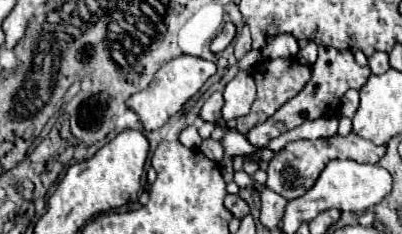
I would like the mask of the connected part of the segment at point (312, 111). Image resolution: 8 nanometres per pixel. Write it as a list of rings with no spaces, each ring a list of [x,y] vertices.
[[[319,46],[319,58],[317,62],[311,66],[311,80],[305,84],[305,88],[291,100],[287,100],[269,120],[265,120],[263,124],[255,126],[247,138],[253,146],[267,146],[269,140],[277,138],[279,134],[287,132],[287,130],[293,130],[297,126],[301,126],[303,122],[307,120],[317,120],[317,118],[323,118],[323,116],[337,116],[339,112],[339,102],[343,98],[343,94],[349,90],[349,88],[355,88],[355,90],[361,90],[369,78],[369,68],[361,68],[355,64],[353,60],[353,54],[347,50],[347,52],[339,52],[339,50],[331,50],[331,48],[325,48],[325,46]]]

